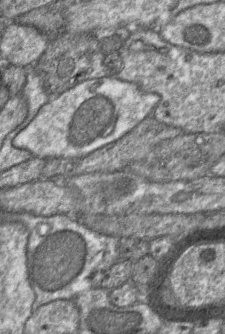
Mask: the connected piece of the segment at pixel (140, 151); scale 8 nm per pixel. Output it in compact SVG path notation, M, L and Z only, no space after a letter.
M149 115L117 141L109 143L80 159L67 177L95 172L111 173L122 170L131 162L143 158L159 142L172 139L182 133L184 132L180 128L161 123L152 115Z

